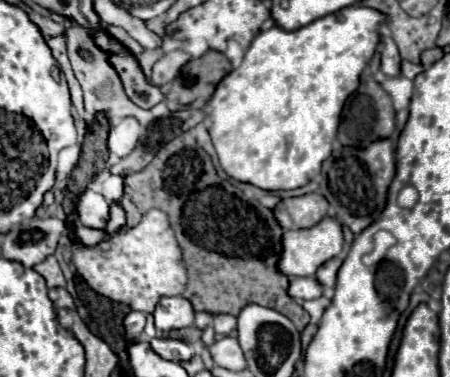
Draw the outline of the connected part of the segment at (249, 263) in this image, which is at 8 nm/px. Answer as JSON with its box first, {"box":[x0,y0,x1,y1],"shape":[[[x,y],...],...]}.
{"box":[122,132,310,332],"shape":[[[184,132],[166,146],[162,146],[154,156],[154,160],[142,172],[130,174],[124,180],[126,182],[122,208],[126,210],[128,228],[134,228],[150,208],[160,208],[168,214],[188,270],[188,288],[184,296],[192,302],[196,310],[238,316],[238,312],[246,304],[258,304],[266,308],[276,306],[278,312],[290,318],[292,324],[300,332],[304,332],[304,328],[310,322],[310,316],[294,298],[288,296],[286,288],[290,280],[286,274],[278,270],[278,260],[282,256],[282,234],[284,234],[282,226],[278,224],[278,220],[274,220],[274,212],[262,206],[258,198],[250,198],[246,202],[240,188],[218,176],[210,156],[198,146],[198,142],[190,132]]]}

